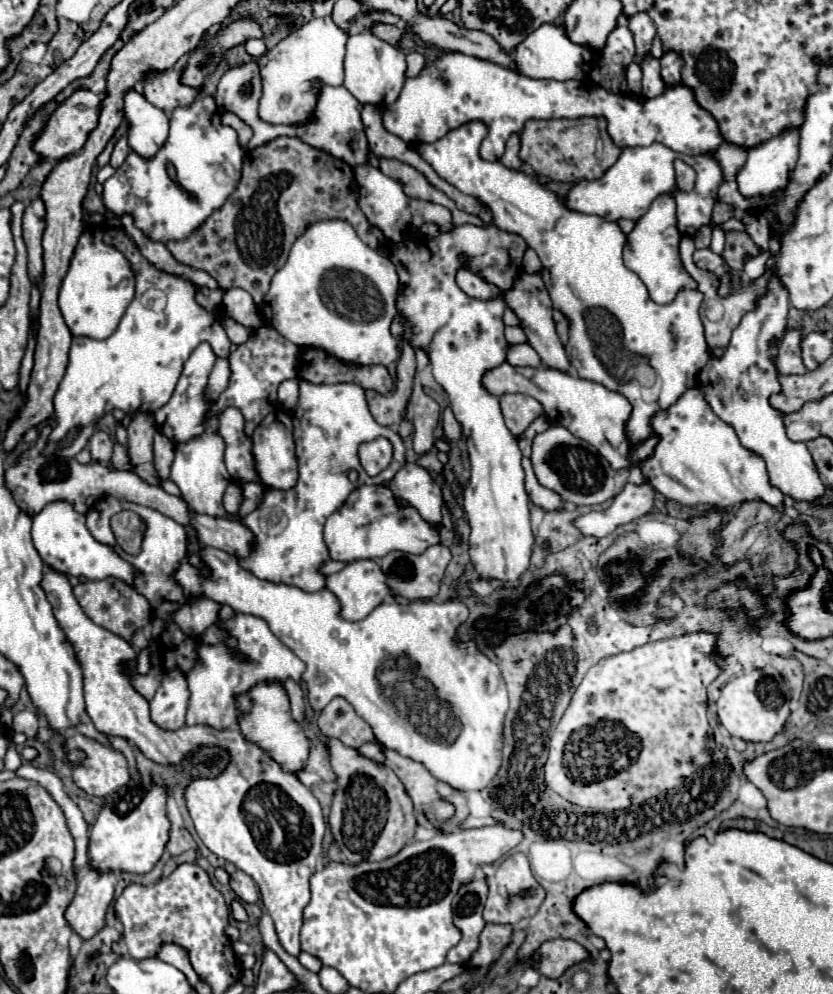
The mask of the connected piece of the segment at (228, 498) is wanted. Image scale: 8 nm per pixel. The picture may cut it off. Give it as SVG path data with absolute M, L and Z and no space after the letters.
M232 482L232 484L226 488L226 494L224 494L224 506L226 506L226 510L228 510L230 514L236 514L238 508L240 508L240 504L242 504L242 500L244 500L244 496L242 496L242 486L236 484L236 482Z

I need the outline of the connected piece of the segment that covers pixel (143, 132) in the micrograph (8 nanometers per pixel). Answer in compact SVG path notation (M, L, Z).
M136 90L124 94L124 118L128 122L128 144L144 158L156 154L168 136L168 114L152 106Z

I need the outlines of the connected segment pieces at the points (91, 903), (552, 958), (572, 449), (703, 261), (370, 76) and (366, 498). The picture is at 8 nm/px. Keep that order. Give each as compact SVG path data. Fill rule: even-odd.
M88 870L80 876L64 918L82 940L90 940L104 928L108 906L114 900L114 884L114 874L100 874L98 870Z
M568 938L544 942L538 952L540 952L538 970L548 978L560 978L570 966L590 960L590 952L582 944Z
M550 426L546 432L536 434L536 438L532 440L530 460L532 460L532 468L534 468L536 478L544 488L558 492L564 498L564 502L568 502L568 504L592 506L592 504L602 504L602 502L614 498L616 494L620 494L620 490L628 482L642 484L644 476L640 470L640 462L650 458L656 442L658 442L658 436L656 434L650 436L646 442L642 442L640 446L636 446L630 452L632 466L622 468L622 470L614 470L610 466L610 462L598 454L598 450L594 446L572 436L568 430L564 430L564 426Z
M710 248L696 250L694 252L694 262L700 270L708 270L708 272L718 272L724 266L724 260L718 254L714 254Z
M372 32L348 36L344 68L346 68L344 88L348 92L352 92L360 104L376 104L376 102L390 104L390 102L394 102L404 86L404 80L406 80L404 52L400 48L380 40Z
M358 486L346 502L326 520L324 540L332 560L354 562L384 558L392 550L422 554L428 546L440 542L440 528L426 522L410 504L400 504L388 486Z

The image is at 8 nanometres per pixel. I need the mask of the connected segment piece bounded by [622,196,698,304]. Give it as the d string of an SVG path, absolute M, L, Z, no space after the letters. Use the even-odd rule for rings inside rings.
M660 196L656 198L648 212L640 216L632 228L632 232L626 234L626 246L624 246L624 264L640 276L644 286L648 288L650 298L656 304L668 304L676 298L680 290L694 290L698 288L696 280L686 272L680 260L678 244L682 240L682 234L676 226L676 204L672 196Z

